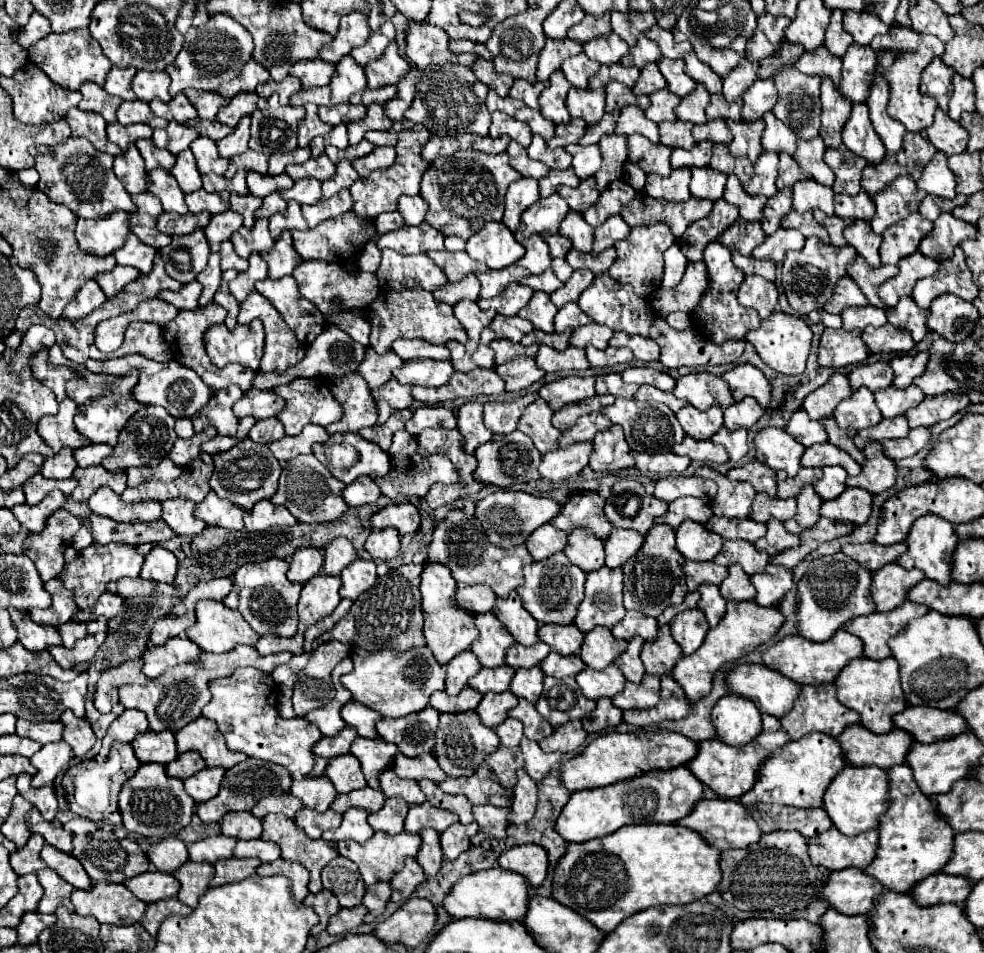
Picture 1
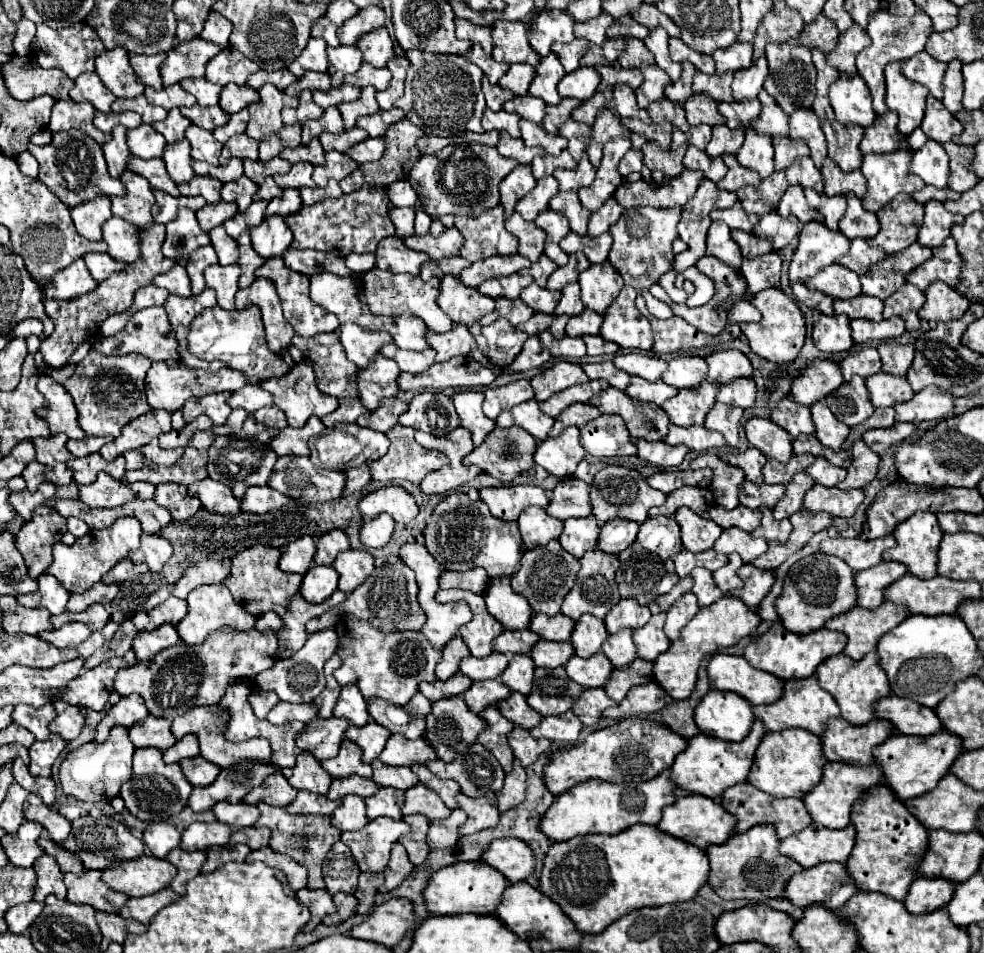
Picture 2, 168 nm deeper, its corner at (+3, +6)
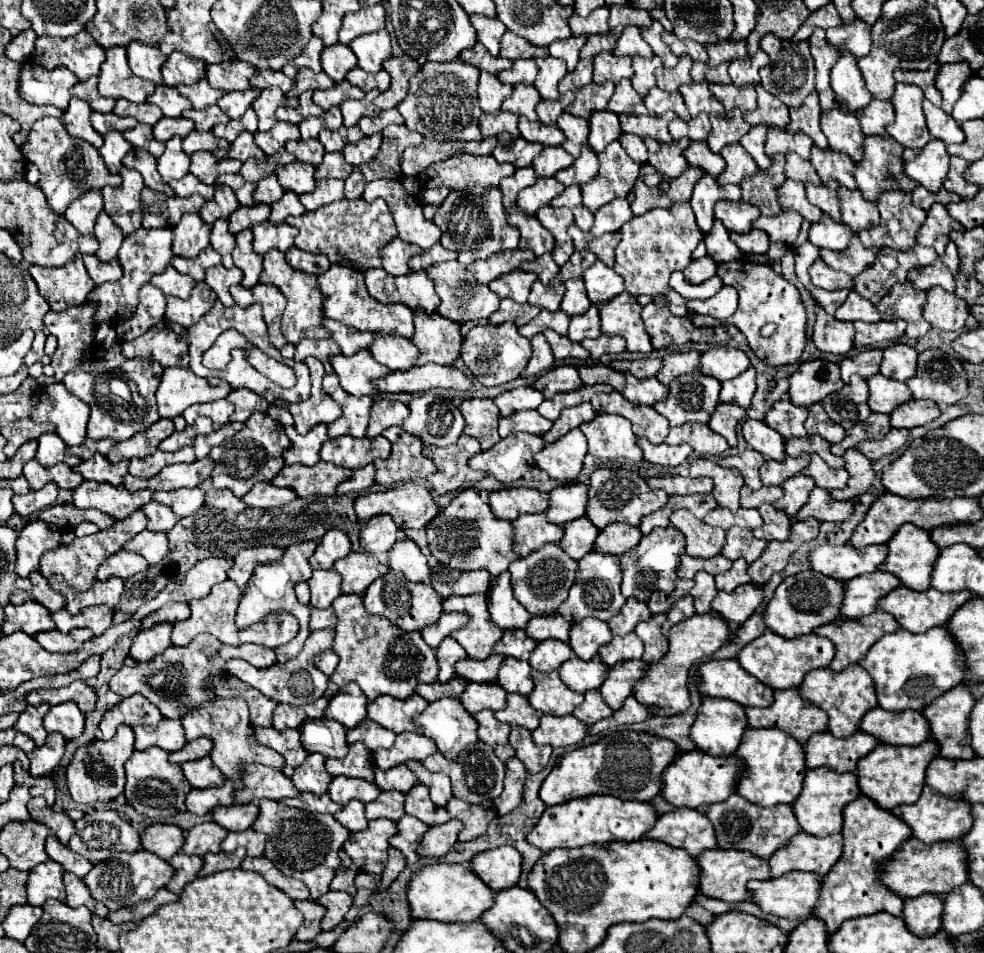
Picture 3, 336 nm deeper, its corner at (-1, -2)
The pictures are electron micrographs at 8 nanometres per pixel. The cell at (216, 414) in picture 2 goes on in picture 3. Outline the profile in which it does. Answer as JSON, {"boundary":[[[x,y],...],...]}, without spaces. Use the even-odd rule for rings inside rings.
{"boundary":[[[218,400],[218,402],[208,402],[208,404],[194,404],[194,406],[186,408],[186,412],[182,412],[182,416],[186,418],[188,424],[194,424],[196,416],[208,416],[214,424],[214,430],[218,430],[230,422],[232,410],[234,410],[234,406],[228,400]]]}

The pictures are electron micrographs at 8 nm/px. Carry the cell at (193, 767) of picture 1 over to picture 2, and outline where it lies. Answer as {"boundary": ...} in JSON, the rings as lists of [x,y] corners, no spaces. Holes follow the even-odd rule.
{"boundary":[[[188,734],[182,740],[178,740],[172,748],[168,748],[164,752],[164,760],[166,760],[166,764],[176,764],[176,762],[182,762],[182,760],[196,758],[198,754],[200,754],[200,750],[198,750],[196,736],[194,734]]]}

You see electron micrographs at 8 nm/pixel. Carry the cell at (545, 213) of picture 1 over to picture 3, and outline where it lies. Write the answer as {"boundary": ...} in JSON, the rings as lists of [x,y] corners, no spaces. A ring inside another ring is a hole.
{"boundary":[[[538,178],[536,184],[530,188],[524,188],[518,192],[518,206],[526,210],[528,214],[536,214],[536,210],[544,204],[550,204],[550,200],[558,194],[562,194],[564,184],[558,184],[554,178]]]}

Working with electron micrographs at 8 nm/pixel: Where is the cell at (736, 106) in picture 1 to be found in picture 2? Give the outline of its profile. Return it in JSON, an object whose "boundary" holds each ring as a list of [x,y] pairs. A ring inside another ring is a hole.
{"boundary":[[[698,72],[694,76],[692,92],[694,94],[706,94],[706,96],[710,96],[716,102],[734,102],[732,88],[730,88],[732,78],[734,78],[734,74],[726,74],[726,76],[714,74],[714,76],[708,76],[708,74]]]}

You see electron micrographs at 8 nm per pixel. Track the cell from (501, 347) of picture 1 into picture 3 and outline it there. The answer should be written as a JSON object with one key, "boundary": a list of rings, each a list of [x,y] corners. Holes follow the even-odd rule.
{"boundary":[[[512,322],[474,326],[462,340],[462,350],[460,350],[460,358],[464,360],[466,368],[484,386],[498,386],[512,382],[526,368],[530,356],[532,356],[530,340],[522,336]]]}

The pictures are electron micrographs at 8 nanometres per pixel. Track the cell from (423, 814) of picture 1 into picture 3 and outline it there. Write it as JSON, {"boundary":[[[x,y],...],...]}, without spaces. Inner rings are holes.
{"boundary":[[[416,784],[416,786],[406,794],[404,810],[406,810],[406,814],[422,820],[422,822],[428,824],[428,826],[444,824],[444,822],[450,818],[450,814],[448,814],[444,808],[434,806],[434,802],[432,802],[430,796],[428,796],[428,788],[422,786],[422,784]]]}

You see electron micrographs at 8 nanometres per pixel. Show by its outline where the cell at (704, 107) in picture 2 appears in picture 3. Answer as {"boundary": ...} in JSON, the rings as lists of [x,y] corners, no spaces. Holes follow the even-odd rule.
{"boundary":[[[708,82],[684,84],[678,90],[684,96],[684,102],[686,102],[692,116],[698,116],[698,112],[708,112],[708,114],[724,112],[724,106],[708,90]]]}

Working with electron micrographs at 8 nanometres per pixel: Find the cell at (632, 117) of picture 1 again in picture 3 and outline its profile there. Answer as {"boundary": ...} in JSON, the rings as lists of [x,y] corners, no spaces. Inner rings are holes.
{"boundary":[[[630,80],[618,82],[614,96],[610,98],[610,104],[606,110],[616,112],[616,114],[638,114],[642,110],[642,96],[632,88]]]}

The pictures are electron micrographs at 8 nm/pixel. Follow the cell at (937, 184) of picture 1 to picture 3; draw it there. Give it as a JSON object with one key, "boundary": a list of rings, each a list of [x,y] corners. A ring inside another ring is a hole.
{"boundary":[[[932,138],[924,148],[916,152],[916,158],[906,164],[906,174],[930,192],[938,192],[942,188],[942,180],[946,178],[948,160],[950,156],[944,142]]]}

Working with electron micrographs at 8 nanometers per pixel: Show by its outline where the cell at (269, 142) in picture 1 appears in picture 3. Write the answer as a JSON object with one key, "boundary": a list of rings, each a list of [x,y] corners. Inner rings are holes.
{"boundary":[[[266,88],[262,94],[254,100],[252,108],[258,114],[258,130],[270,130],[276,124],[276,108],[278,106],[292,106],[292,102],[286,98],[286,94],[280,88]]]}

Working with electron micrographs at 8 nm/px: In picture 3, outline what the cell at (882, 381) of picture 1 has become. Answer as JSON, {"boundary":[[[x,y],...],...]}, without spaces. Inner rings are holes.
{"boundary":[[[874,348],[874,350],[864,350],[856,356],[850,356],[850,358],[844,358],[840,362],[840,370],[842,370],[842,382],[846,384],[846,380],[852,376],[852,374],[860,374],[862,378],[868,378],[872,374],[878,372],[880,368],[880,362],[882,362],[882,350]]]}

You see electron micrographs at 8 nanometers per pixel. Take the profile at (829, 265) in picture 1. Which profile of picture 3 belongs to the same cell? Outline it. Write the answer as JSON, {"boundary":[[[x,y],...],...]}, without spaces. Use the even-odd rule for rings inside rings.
{"boundary":[[[826,214],[810,226],[810,242],[820,248],[830,248],[836,252],[846,248],[852,236],[852,230],[844,222],[836,222]]]}

